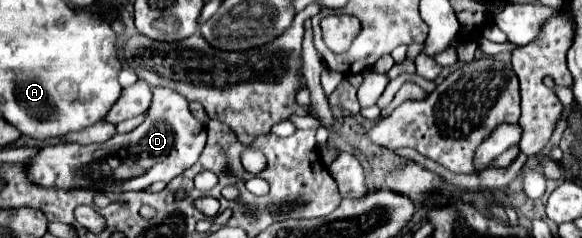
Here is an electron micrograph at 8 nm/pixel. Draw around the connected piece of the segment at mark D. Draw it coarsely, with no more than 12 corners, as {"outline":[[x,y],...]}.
{"outline":[[152,87],[144,123],[102,145],[42,147],[44,187],[114,193],[170,183],[198,161],[206,127]]}

